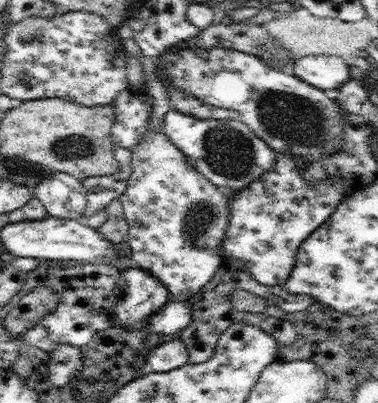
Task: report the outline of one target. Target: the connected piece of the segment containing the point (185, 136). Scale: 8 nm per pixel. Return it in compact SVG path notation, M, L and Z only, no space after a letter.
M170 109L163 118L163 132L185 154L187 161L229 199L235 199L236 191L244 190L273 169L276 162L276 151L239 118L199 119Z

